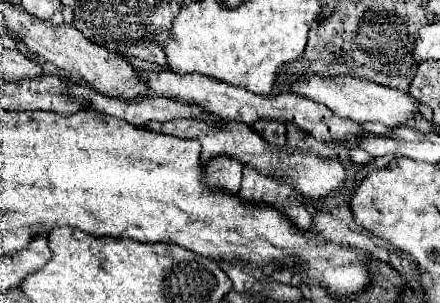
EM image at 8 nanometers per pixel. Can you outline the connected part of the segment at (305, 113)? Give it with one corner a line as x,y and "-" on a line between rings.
170,69
154,73
154,71
140,71
144,75
144,81
148,83
150,91
158,97
174,97
174,99
182,99
186,103
196,103
198,107
202,107
208,113
220,115
224,119
230,121
244,121
248,125
254,125
258,119
278,119
282,123
294,123
296,127
304,129
308,135
312,135
318,141
344,141
344,139
354,139
354,135
360,131
358,123
350,121
350,119
342,119
336,117
330,109
326,109
320,103
314,103
310,99
298,97
294,93
280,93
280,95
256,95
246,91
244,87
238,85
228,85
222,81
216,81
212,77
206,75
176,75

